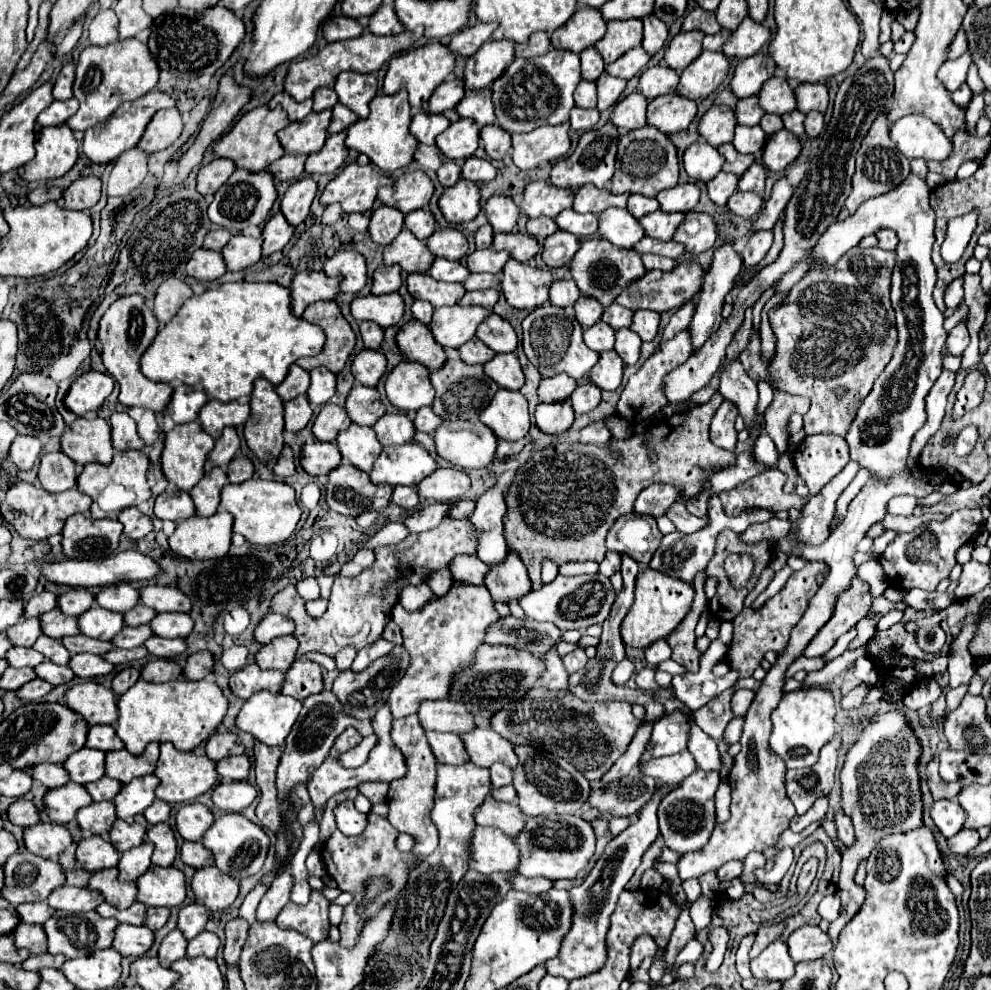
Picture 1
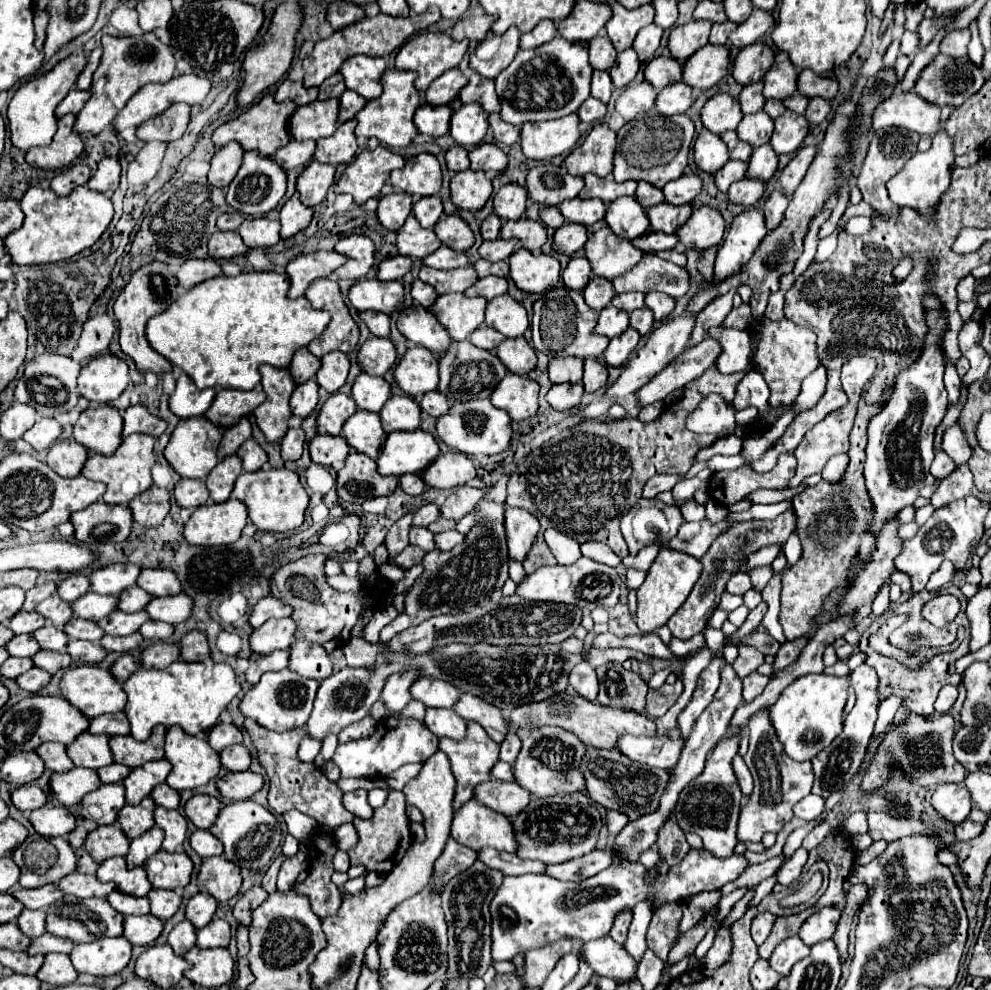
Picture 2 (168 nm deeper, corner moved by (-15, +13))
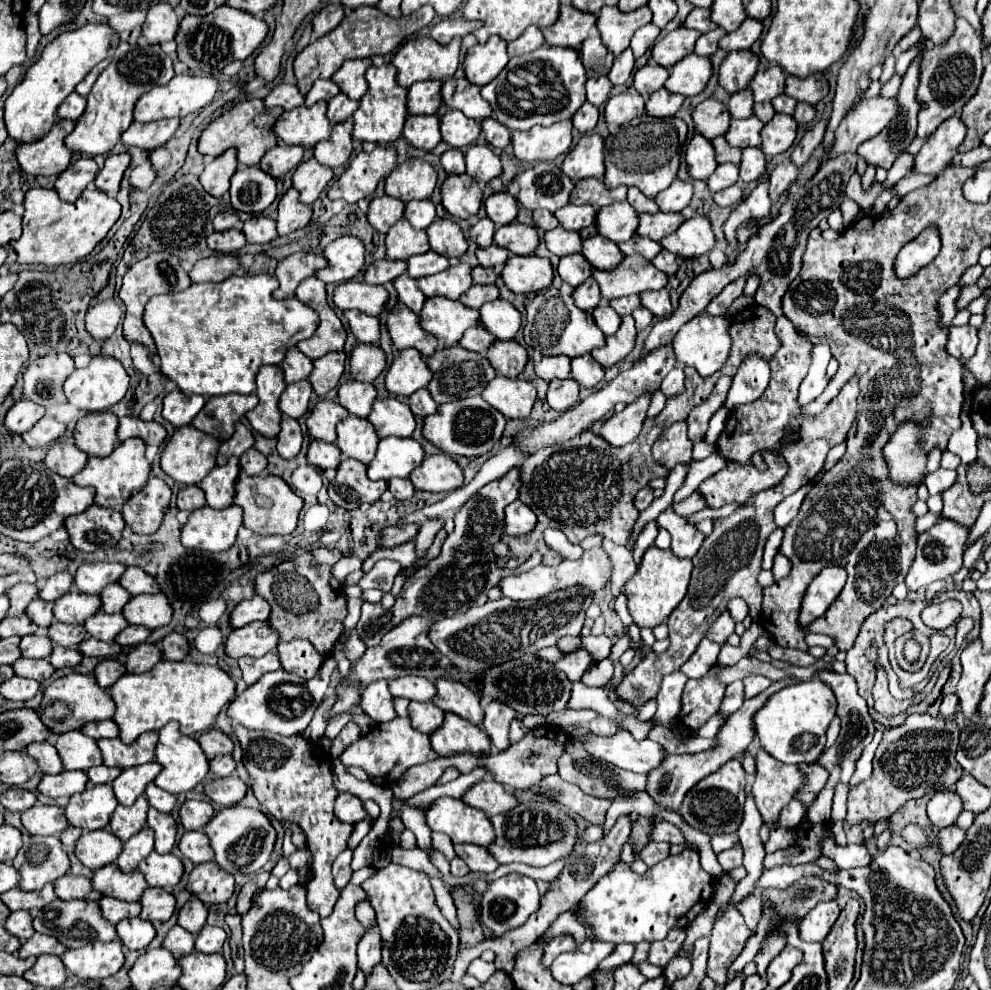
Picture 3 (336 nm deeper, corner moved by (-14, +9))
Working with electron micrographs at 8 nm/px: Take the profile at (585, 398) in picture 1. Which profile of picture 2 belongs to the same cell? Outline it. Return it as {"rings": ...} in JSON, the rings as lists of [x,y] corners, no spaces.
{"rings":[[[587,358],[585,360],[585,374],[583,374],[583,386],[585,392],[597,392],[607,386],[607,366],[599,362],[599,358]]]}

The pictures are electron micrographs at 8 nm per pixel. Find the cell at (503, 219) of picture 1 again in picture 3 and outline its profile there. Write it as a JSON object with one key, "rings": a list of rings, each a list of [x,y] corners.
{"rings":[[[498,192],[486,198],[486,214],[496,226],[504,226],[516,220],[518,202],[510,192]]]}

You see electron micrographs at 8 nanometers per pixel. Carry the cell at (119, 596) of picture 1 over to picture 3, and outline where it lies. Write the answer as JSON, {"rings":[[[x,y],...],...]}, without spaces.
{"rings":[[[84,562],[74,574],[74,586],[84,594],[100,594],[106,584],[118,582],[124,570],[126,566],[116,562]]]}

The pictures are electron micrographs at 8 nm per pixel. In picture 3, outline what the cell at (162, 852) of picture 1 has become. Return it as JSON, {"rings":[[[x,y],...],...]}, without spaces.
{"rings":[[[150,808],[146,824],[156,834],[154,850],[158,854],[168,854],[176,842],[176,820],[170,814],[164,814],[164,812],[158,812],[156,808]]]}

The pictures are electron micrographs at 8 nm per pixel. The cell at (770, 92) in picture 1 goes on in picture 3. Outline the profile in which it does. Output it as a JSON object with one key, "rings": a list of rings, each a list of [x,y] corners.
{"rings":[[[768,66],[766,70],[758,70],[750,82],[750,90],[754,94],[754,102],[770,102],[778,94],[784,92],[786,74],[780,66]]]}

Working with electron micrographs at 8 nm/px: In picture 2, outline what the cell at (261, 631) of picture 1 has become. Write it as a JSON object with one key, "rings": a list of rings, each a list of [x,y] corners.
{"rings":[[[267,596],[253,608],[249,616],[249,624],[253,624],[253,628],[259,628],[269,618],[285,618],[285,616],[291,616],[291,606],[287,606],[285,602],[279,602],[273,596]]]}

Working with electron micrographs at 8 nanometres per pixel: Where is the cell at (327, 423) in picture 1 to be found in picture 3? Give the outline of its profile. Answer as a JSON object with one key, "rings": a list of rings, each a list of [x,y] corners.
{"rings":[[[318,402],[306,420],[310,440],[336,442],[336,424],[346,416],[348,412],[338,402]]]}

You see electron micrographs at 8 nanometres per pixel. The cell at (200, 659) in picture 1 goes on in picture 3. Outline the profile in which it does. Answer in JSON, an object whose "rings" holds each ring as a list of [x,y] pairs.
{"rings":[[[170,632],[162,638],[162,658],[164,660],[182,660],[188,654],[188,640],[178,634]]]}

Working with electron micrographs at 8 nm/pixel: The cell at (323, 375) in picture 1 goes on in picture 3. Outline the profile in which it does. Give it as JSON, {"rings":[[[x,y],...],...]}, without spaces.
{"rings":[[[330,352],[314,360],[314,370],[310,372],[308,380],[318,396],[324,396],[328,390],[338,386],[338,380],[344,372],[344,360],[346,360],[344,352]]]}

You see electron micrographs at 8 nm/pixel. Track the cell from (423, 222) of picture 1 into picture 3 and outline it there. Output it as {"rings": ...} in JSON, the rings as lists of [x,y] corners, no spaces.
{"rings":[[[414,200],[404,208],[404,218],[418,230],[426,230],[436,216],[434,204],[430,200]]]}

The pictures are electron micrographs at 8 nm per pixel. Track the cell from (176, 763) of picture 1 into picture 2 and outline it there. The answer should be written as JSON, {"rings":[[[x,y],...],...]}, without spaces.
{"rings":[[[179,726],[167,730],[165,758],[173,764],[167,784],[175,790],[205,786],[221,770],[219,752],[211,750],[207,740],[189,736]]]}

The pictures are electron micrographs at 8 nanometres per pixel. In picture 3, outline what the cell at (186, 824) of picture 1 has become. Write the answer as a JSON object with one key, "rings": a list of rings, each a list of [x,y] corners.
{"rings":[[[188,800],[182,804],[182,808],[178,812],[184,830],[202,830],[206,826],[206,822],[210,822],[212,814],[214,814],[212,804],[202,802],[202,800]]]}

